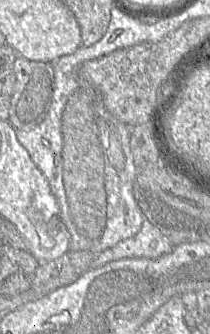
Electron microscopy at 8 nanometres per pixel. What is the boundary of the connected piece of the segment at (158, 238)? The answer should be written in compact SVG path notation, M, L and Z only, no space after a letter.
M144 219L141 229L136 235L95 254L91 269L125 258L156 259L170 253L173 248L174 245L171 241Z

